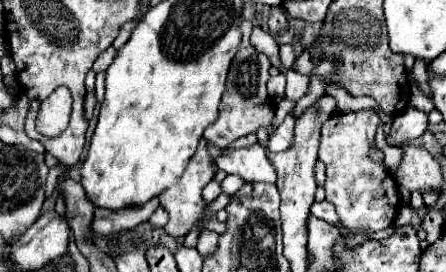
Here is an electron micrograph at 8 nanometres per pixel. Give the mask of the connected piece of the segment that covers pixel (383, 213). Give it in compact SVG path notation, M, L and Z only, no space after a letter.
M359 110L351 114L333 114L321 130L319 160L327 166L325 192L327 200L335 206L341 224L355 236L345 236L345 248L357 248L365 238L365 232L379 232L387 228L399 208L399 192L395 182L383 164L369 160L369 148L373 146L381 116L375 110Z

